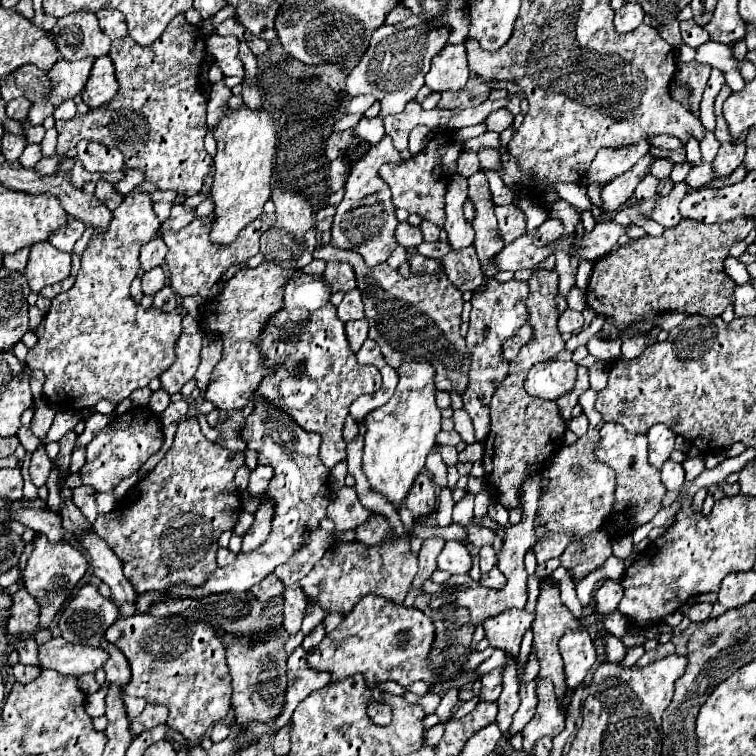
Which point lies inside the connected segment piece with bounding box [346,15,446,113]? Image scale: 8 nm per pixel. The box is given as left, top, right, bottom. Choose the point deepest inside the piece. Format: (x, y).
(393, 68)

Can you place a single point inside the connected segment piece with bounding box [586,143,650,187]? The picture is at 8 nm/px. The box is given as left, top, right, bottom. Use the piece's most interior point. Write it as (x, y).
(608, 164)

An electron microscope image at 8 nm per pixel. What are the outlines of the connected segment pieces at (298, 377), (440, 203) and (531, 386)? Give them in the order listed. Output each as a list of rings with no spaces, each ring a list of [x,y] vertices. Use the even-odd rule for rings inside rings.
[[[296,271],[284,285],[284,307],[272,315],[258,337],[260,353],[266,357],[268,367],[274,365],[274,373],[262,379],[246,407],[226,411],[226,419],[218,423],[218,443],[236,439],[242,431],[246,417],[254,411],[256,401],[266,401],[284,413],[288,413],[302,429],[322,435],[320,459],[326,467],[346,457],[346,441],[342,439],[342,425],[348,409],[362,393],[374,393],[382,385],[382,377],[376,367],[362,367],[356,363],[356,355],[350,351],[344,323],[336,317],[336,307],[330,303],[330,287],[322,277]]]
[[[450,137],[440,139],[440,143],[430,141],[430,143],[426,145],[426,149],[420,151],[420,153],[416,153],[412,159],[402,161],[400,165],[386,163],[386,165],[380,167],[380,177],[388,183],[388,187],[390,187],[390,191],[392,191],[392,203],[394,203],[396,207],[406,209],[408,213],[416,213],[416,215],[420,215],[422,219],[436,223],[438,227],[442,227],[444,217],[446,217],[446,215],[444,215],[444,193],[446,193],[444,187],[446,187],[446,185],[438,185],[438,183],[444,181],[444,179],[436,179],[436,181],[434,181],[432,169],[434,169],[434,165],[442,159],[444,147],[446,147],[450,141],[452,141]],[[438,145],[442,145],[442,151],[440,151],[440,153],[436,151]]]
[[[544,361],[538,363],[534,369],[528,371],[524,389],[542,399],[558,401],[560,397],[568,395],[576,383],[576,363],[568,361]]]

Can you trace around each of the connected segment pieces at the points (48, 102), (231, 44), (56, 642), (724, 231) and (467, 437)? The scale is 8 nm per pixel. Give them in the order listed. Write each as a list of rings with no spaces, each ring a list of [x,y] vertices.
[[[58,59],[54,67],[48,71],[50,81],[52,81],[52,91],[42,103],[30,107],[28,123],[42,125],[44,119],[50,117],[62,101],[74,99],[76,95],[80,95],[82,87],[86,87],[86,81],[90,77],[92,63],[94,59],[82,59],[82,61],[72,61],[72,63]]]
[[[218,34],[207,36],[206,52],[210,53],[224,75],[244,77],[242,61],[238,59],[240,40],[234,36],[222,37]]]
[[[62,637],[50,639],[38,649],[42,669],[56,669],[62,675],[80,677],[104,667],[110,655],[102,647],[82,647],[66,643]]]
[[[682,219],[676,227],[666,229],[660,237],[632,239],[614,253],[594,263],[586,289],[586,303],[600,315],[612,319],[604,325],[604,333],[614,339],[620,329],[630,323],[652,319],[664,311],[686,311],[700,315],[720,315],[734,303],[734,281],[724,273],[722,261],[728,247],[746,239],[754,229],[752,219],[734,219],[722,224],[707,225],[694,219]]]
[[[464,408],[454,410],[452,419],[454,421],[454,429],[467,445],[476,442],[472,421]]]

